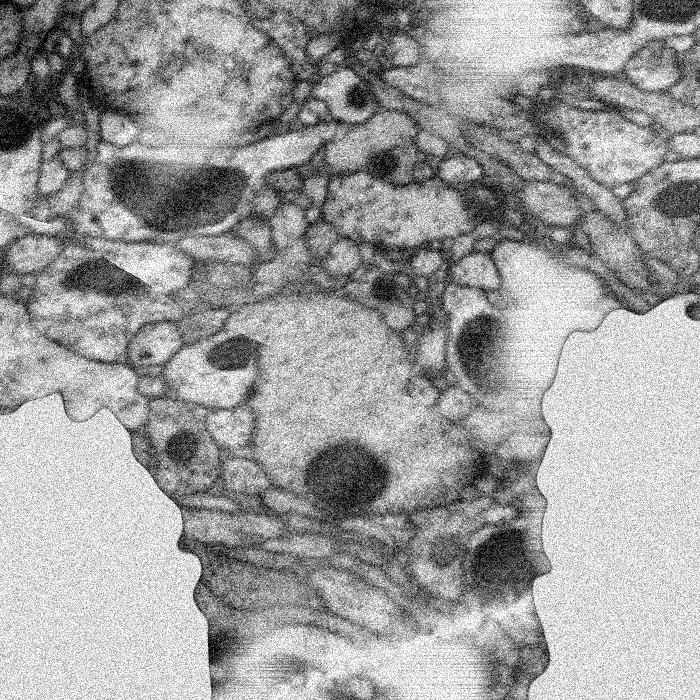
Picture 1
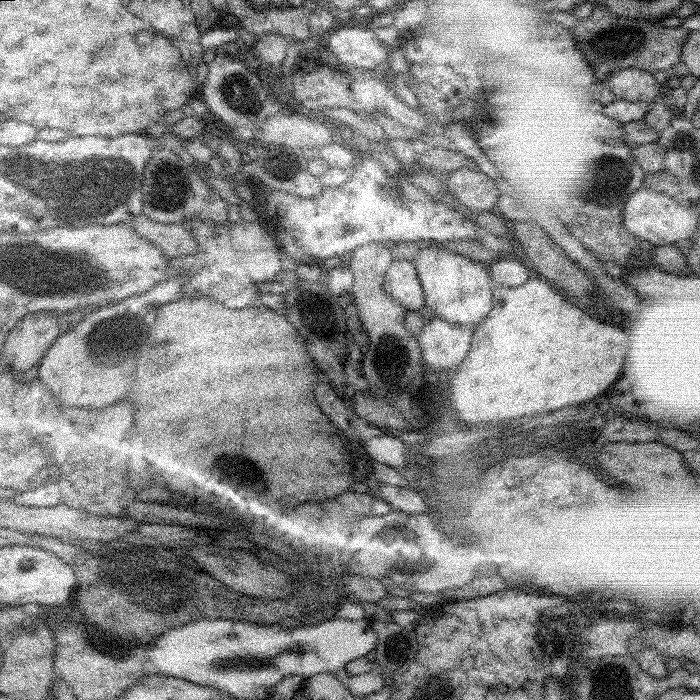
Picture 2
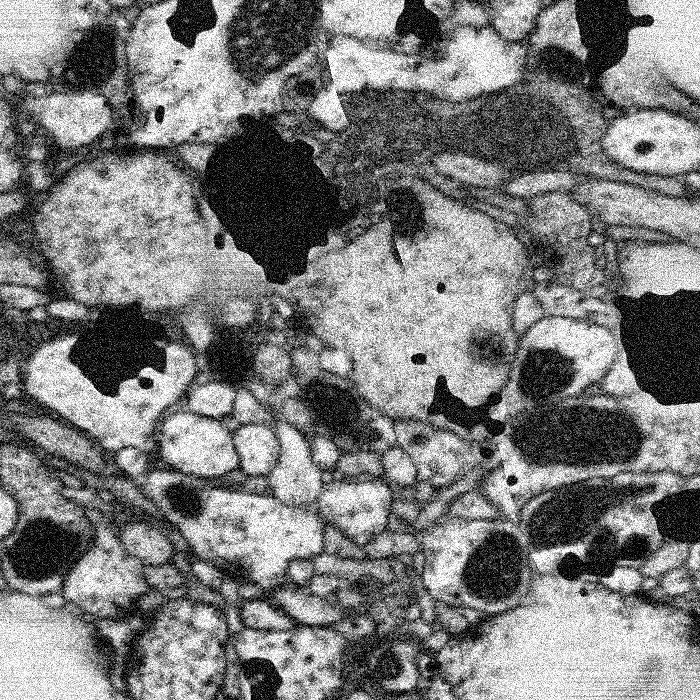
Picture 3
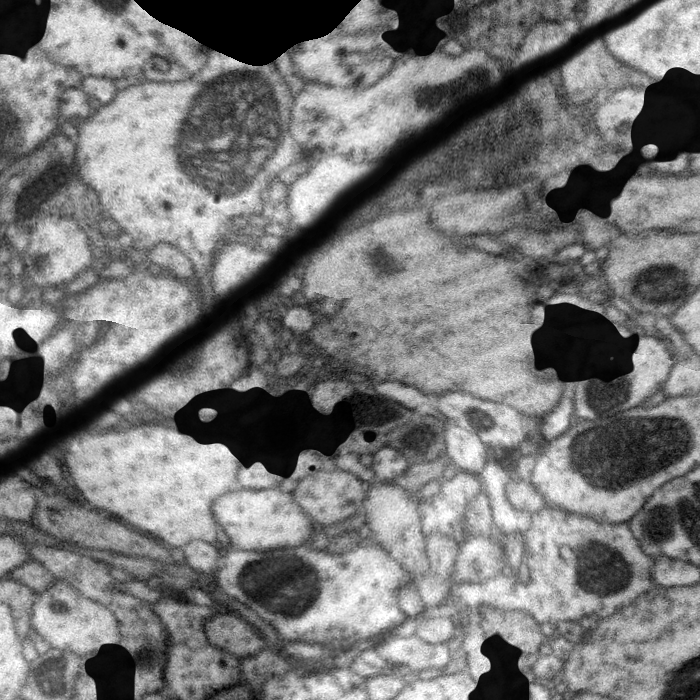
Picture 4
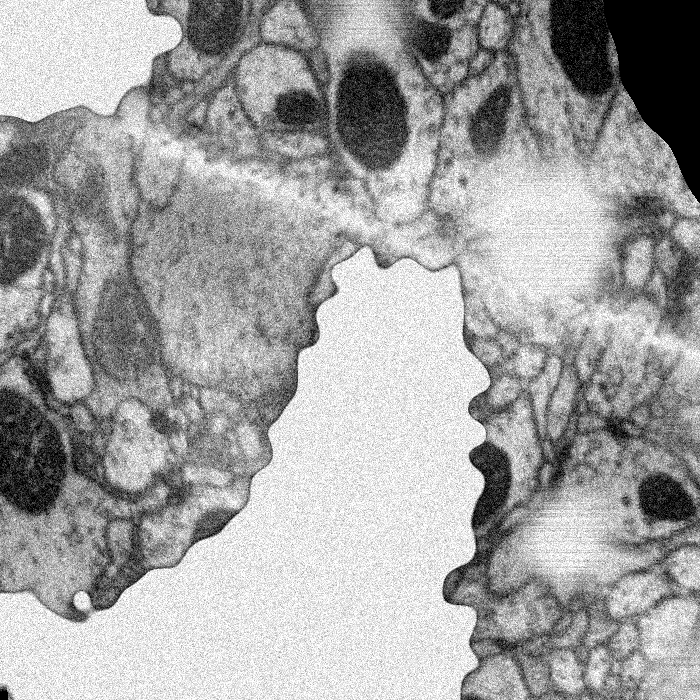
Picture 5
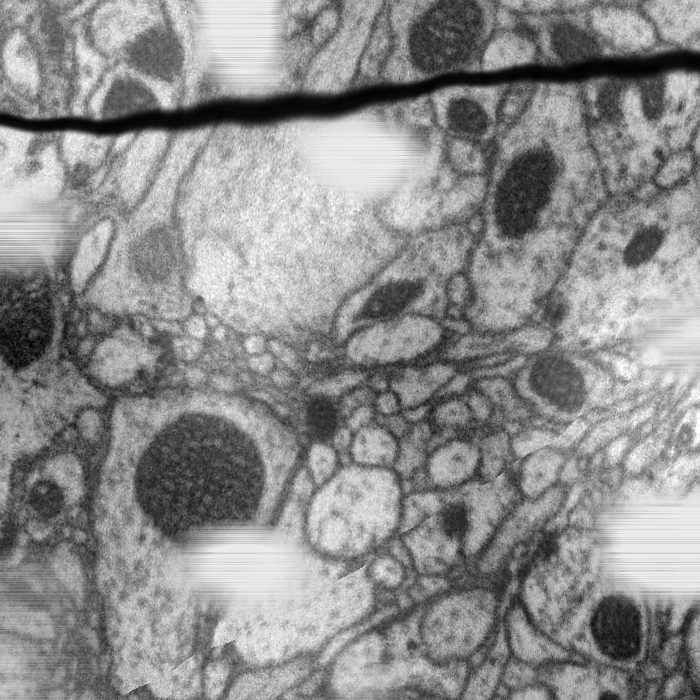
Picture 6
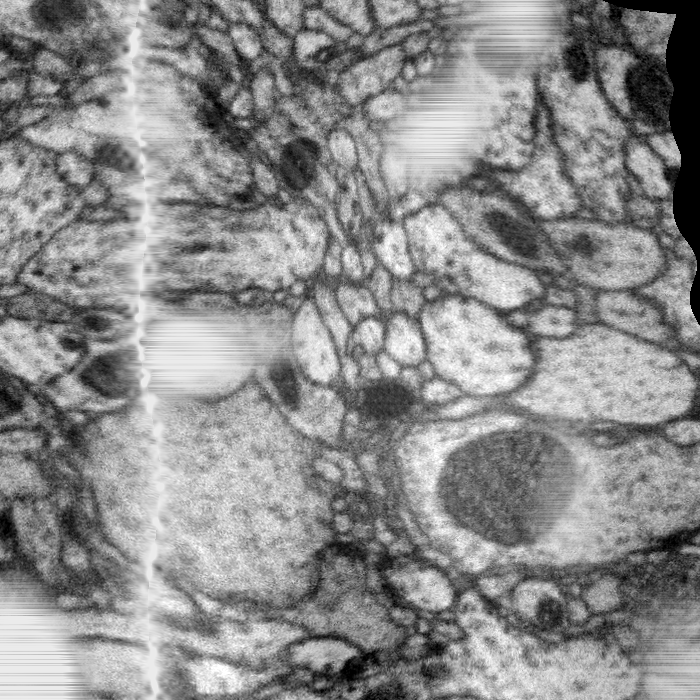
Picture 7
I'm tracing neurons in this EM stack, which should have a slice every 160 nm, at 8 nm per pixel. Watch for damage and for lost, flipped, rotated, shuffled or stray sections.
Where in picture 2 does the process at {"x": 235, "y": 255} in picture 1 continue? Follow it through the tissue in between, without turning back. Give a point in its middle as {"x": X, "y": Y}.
{"x": 173, "y": 239}

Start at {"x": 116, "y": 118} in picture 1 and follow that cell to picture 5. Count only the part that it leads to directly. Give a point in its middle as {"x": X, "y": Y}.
{"x": 495, "y": 29}

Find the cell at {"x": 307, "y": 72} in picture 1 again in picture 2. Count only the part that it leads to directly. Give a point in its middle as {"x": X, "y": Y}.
{"x": 164, "y": 0}

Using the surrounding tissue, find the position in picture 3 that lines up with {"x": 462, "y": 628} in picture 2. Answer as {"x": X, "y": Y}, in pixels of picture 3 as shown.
{"x": 237, "y": 105}

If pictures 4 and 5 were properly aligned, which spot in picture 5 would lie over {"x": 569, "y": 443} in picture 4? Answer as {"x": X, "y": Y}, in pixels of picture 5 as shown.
{"x": 356, "y": 151}

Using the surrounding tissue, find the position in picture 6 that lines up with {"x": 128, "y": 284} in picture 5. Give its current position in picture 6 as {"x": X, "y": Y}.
{"x": 192, "y": 187}

